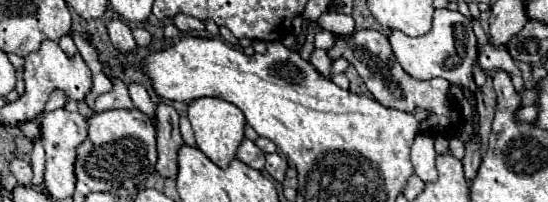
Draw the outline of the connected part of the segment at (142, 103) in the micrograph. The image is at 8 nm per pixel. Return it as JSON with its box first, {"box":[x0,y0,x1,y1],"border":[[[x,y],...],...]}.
{"box":[128,85,156,117],"border":[[[130,85],[130,87],[128,87],[128,91],[130,91],[130,99],[132,99],[134,107],[138,107],[142,113],[146,113],[146,115],[154,117],[156,105],[150,101],[148,91],[146,91],[142,85]]]}

